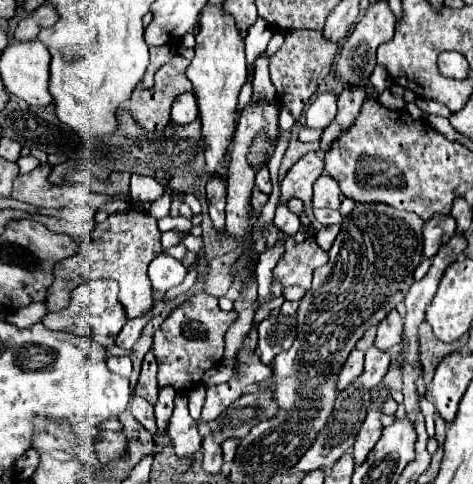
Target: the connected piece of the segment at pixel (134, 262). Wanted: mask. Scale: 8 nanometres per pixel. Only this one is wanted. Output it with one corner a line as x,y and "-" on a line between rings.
124,210
110,214
104,222
96,224
90,248
82,248
78,254
62,260
54,268
54,284
50,286
50,292
46,296
46,306
50,312
58,312
68,306
70,292
88,280
98,278
110,278
120,284
120,302
124,304
126,316
132,320
146,310
152,308
152,286
146,274
146,268
152,258
162,254
160,244
162,232
156,226
156,218
150,214
140,214
134,210

